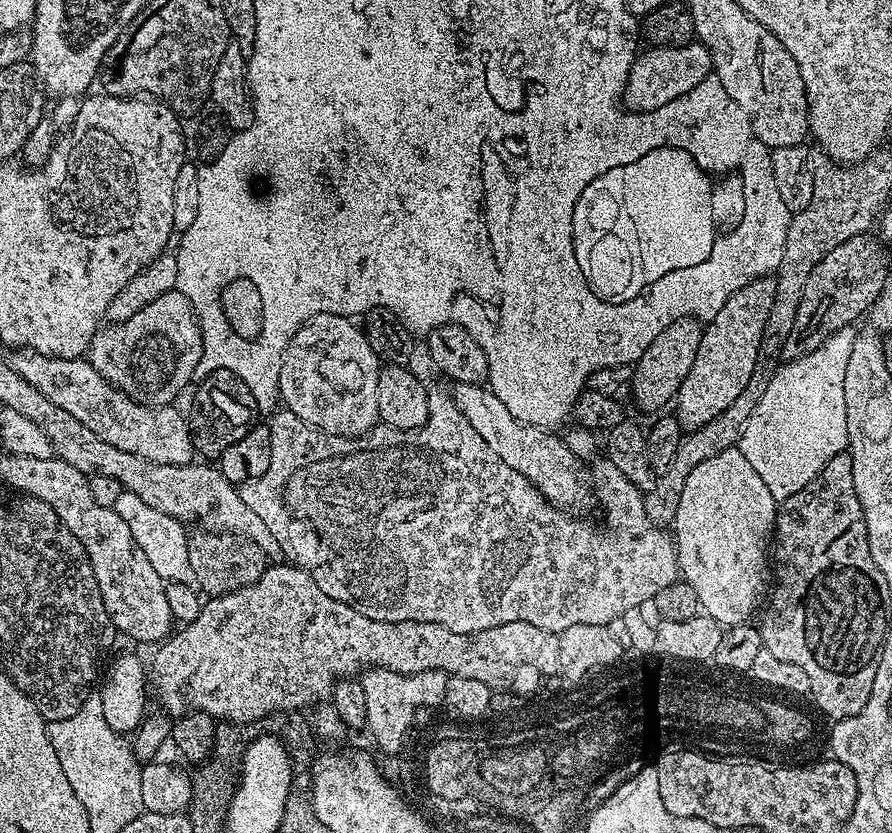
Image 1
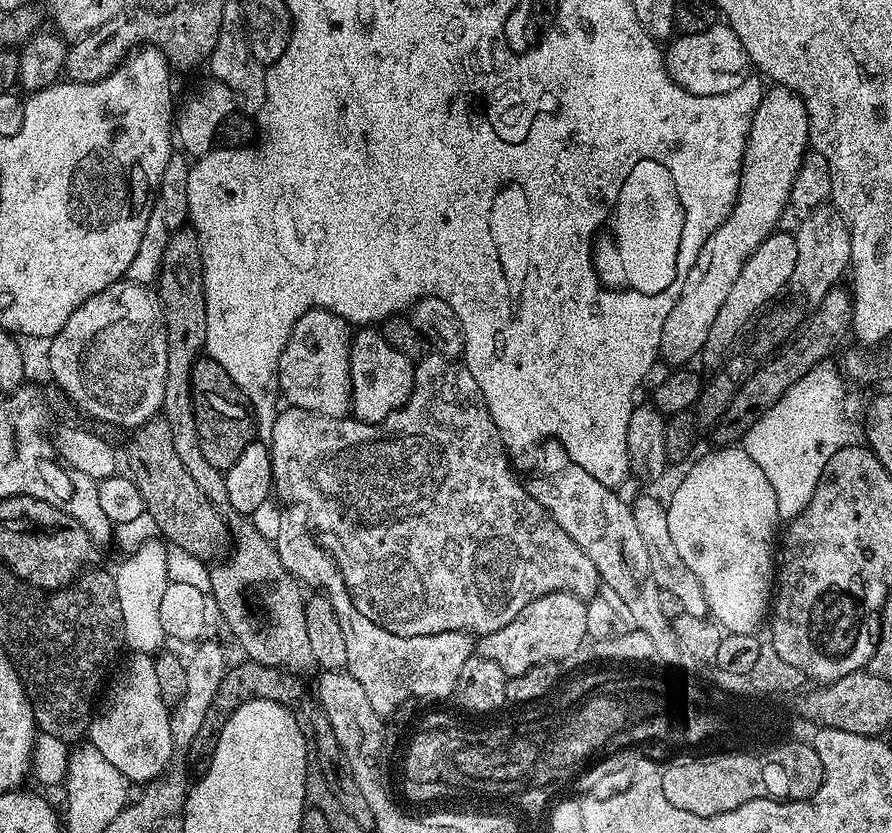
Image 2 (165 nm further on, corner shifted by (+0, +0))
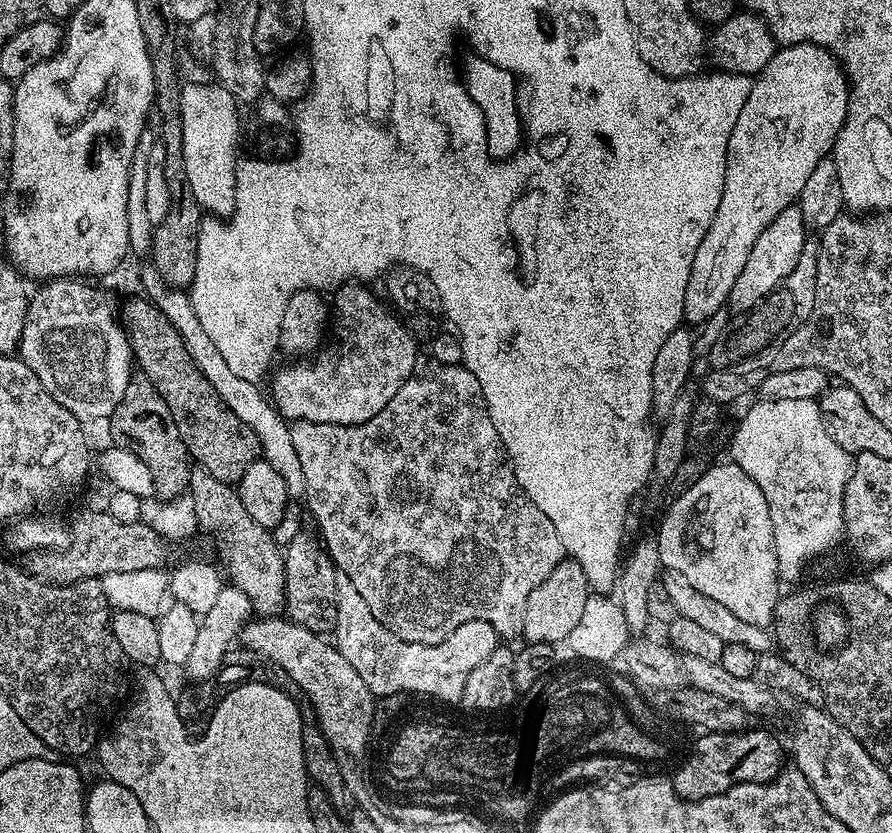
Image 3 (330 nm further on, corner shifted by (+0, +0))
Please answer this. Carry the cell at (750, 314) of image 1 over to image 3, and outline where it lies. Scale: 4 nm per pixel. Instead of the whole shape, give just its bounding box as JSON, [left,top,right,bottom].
[727,203,810,314]

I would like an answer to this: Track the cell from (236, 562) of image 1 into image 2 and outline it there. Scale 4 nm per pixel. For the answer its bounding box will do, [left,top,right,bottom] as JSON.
[127,418,230,562]

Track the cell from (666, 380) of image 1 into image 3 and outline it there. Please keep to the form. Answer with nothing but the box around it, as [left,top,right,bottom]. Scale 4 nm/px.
[684,44,848,325]

